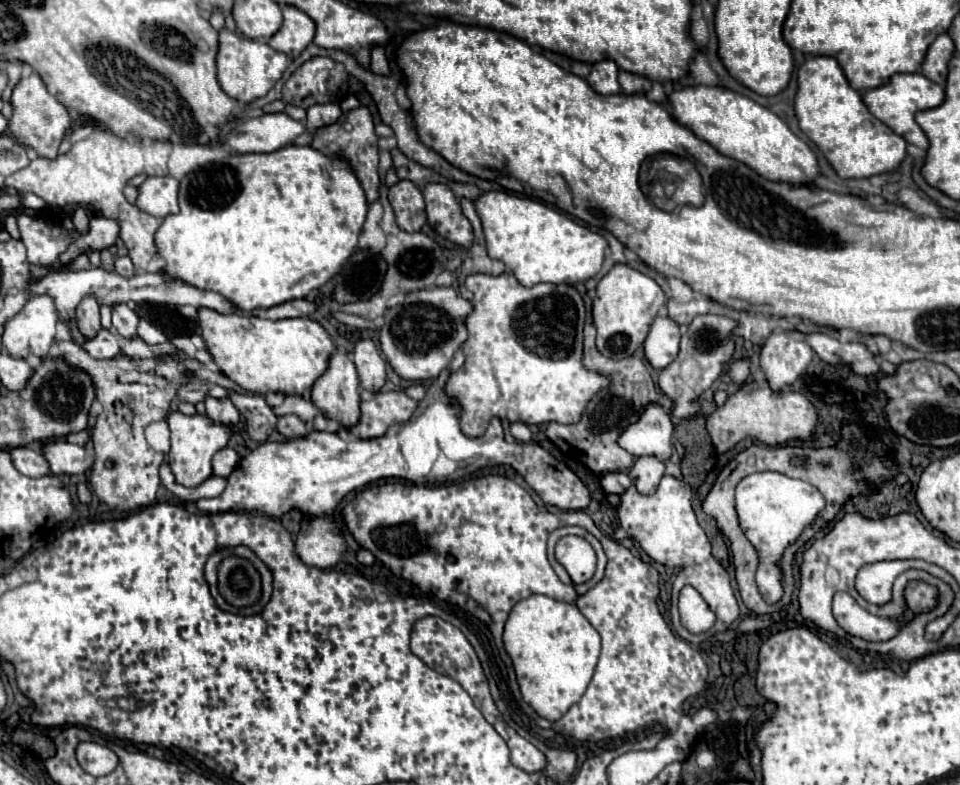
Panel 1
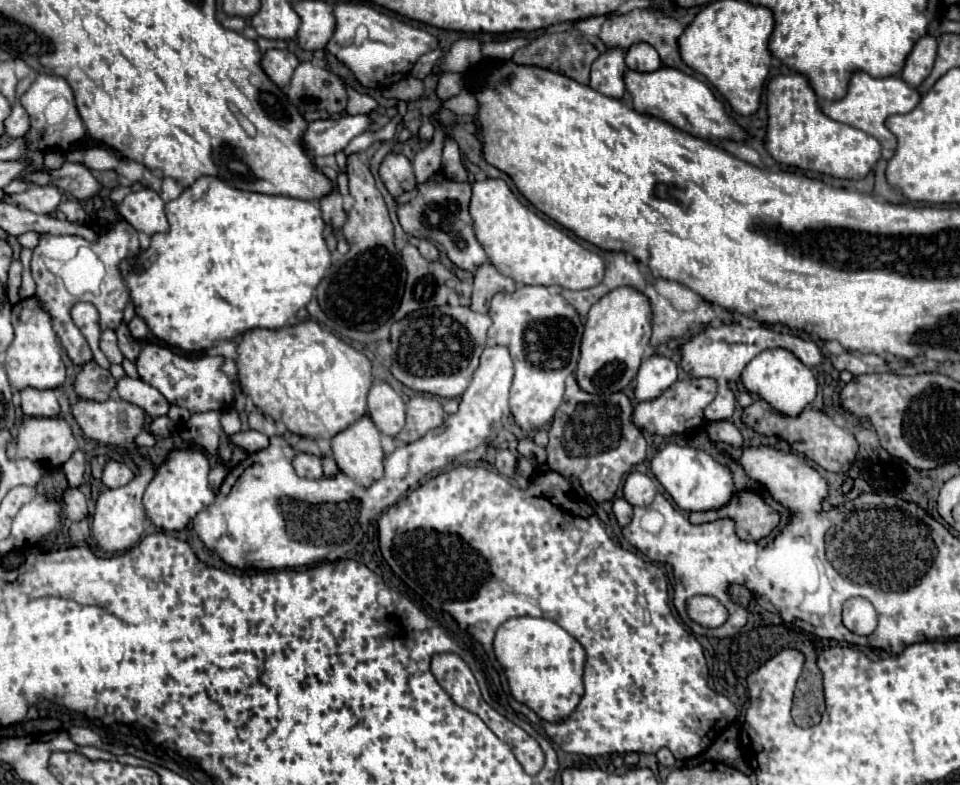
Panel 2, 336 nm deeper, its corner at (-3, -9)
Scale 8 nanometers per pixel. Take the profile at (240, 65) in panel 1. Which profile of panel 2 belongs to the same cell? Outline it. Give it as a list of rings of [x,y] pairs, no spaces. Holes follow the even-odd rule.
[[[268,50],[262,56],[262,70],[278,88],[284,88],[290,82],[296,66],[298,60],[288,50]]]

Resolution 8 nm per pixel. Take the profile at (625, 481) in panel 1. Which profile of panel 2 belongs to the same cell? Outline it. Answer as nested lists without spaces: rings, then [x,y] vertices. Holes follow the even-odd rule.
[[[616,498],[612,510],[614,510],[620,526],[626,526],[630,522],[630,518],[632,518],[632,504],[628,504],[624,498]]]

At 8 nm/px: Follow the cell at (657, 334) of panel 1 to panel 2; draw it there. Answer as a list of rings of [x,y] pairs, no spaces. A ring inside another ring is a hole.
[[[654,354],[644,358],[636,376],[636,398],[652,400],[660,396],[678,378],[678,364],[666,356]]]

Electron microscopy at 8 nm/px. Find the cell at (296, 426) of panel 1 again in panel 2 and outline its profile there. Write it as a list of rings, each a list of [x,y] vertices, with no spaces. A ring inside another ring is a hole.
[[[298,452],[294,456],[294,470],[298,476],[304,478],[320,478],[322,476],[322,464],[320,458],[314,454],[306,454],[306,452]]]

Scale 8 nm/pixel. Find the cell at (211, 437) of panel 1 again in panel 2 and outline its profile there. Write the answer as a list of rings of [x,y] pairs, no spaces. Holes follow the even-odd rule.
[[[198,448],[172,450],[166,462],[156,470],[156,476],[144,492],[144,508],[148,518],[162,530],[182,530],[200,510],[214,502],[214,492],[208,484],[210,462]]]

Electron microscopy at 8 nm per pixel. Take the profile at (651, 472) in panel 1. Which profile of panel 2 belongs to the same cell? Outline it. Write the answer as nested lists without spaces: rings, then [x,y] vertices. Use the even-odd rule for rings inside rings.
[[[630,472],[624,484],[624,498],[632,506],[650,506],[656,496],[656,484],[648,474]]]

